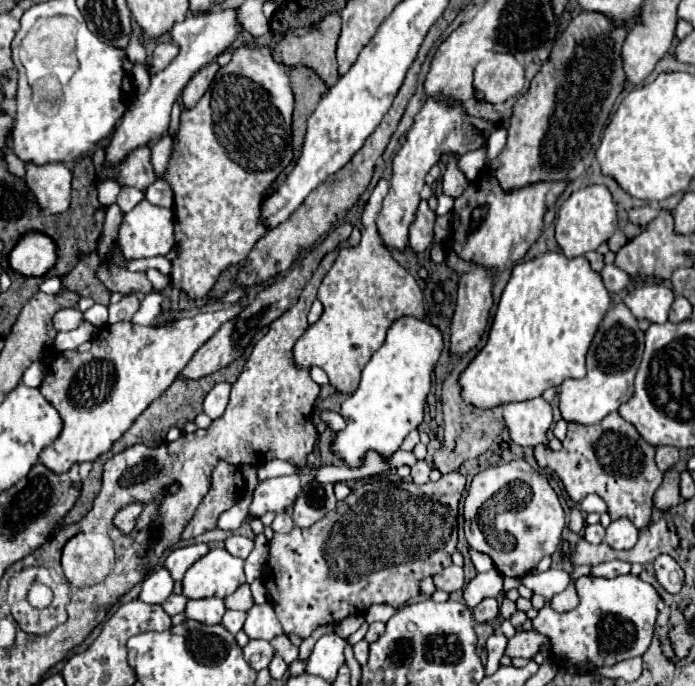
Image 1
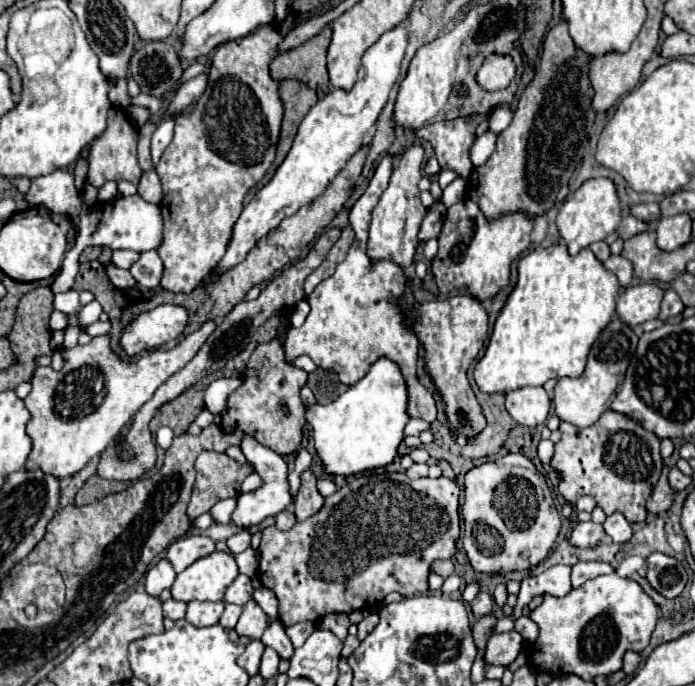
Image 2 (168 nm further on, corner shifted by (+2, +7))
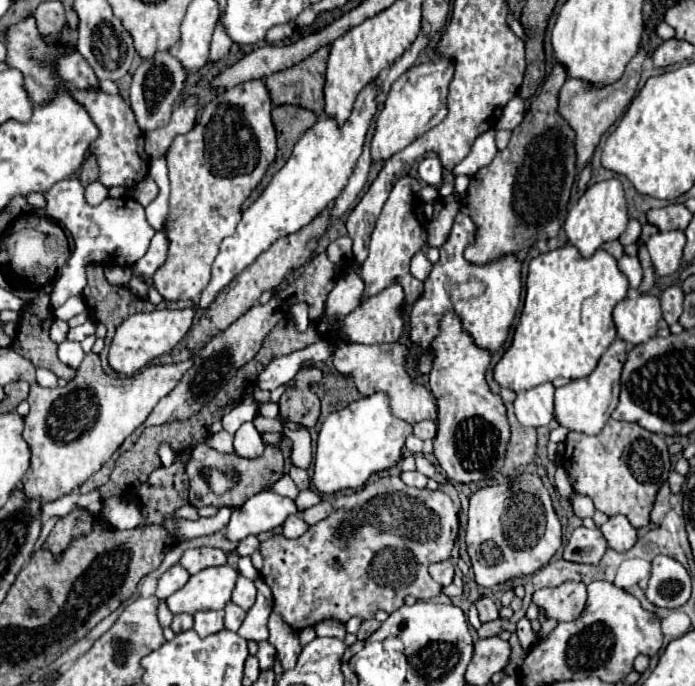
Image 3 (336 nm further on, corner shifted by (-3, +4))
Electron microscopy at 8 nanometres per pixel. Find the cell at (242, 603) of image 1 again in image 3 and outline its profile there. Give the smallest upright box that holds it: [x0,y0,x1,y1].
[233,574,257,610]

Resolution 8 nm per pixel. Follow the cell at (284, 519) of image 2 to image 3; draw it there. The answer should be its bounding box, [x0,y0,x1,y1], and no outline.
[283,514,309,538]

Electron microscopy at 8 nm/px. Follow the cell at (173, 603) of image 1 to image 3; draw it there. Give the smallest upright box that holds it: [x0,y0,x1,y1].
[171,614,193,634]

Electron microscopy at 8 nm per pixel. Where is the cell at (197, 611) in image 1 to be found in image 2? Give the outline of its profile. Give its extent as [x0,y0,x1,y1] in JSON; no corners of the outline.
[186,601,224,627]

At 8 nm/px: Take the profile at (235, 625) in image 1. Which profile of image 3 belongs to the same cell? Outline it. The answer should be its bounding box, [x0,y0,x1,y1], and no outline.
[225,602,245,632]

